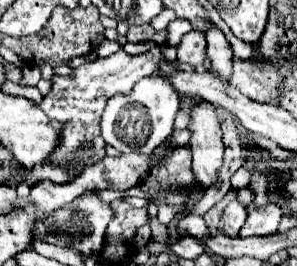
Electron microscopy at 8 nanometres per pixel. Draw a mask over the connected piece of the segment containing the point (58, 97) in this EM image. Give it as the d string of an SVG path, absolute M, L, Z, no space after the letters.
M157 46L141 56L131 56L125 50L119 50L107 58L95 58L91 62L85 62L83 66L75 68L75 72L69 78L53 76L51 92L45 94L37 106L49 118L65 124L61 130L61 142L57 144L57 150L43 163L36 164L30 171L25 170L24 174L17 180L18 196L27 197L35 182L41 180L65 184L79 175L83 166L101 162L101 158L105 158L105 140L101 138L101 132L99 132L99 118L105 110L107 100L117 96L117 94L131 92L135 82L139 82L145 76L155 74L161 60L163 60L163 56L161 56L161 50Z

